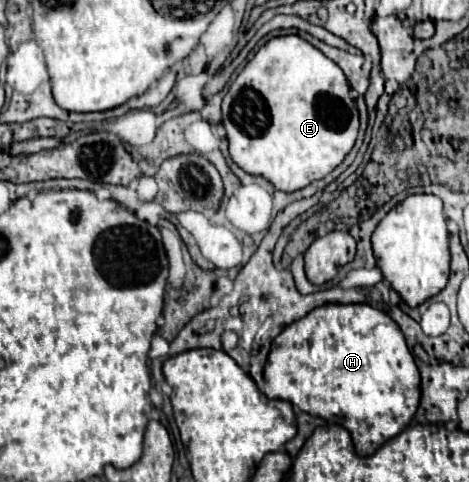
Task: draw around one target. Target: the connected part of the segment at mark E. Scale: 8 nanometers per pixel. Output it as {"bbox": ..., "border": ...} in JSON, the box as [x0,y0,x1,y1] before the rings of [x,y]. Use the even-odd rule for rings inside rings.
{"bbox":[222,35,358,193],"border":[[[298,35],[274,37],[246,63],[222,101],[222,125],[226,129],[232,161],[250,175],[268,179],[276,189],[292,193],[334,171],[356,143],[358,109],[348,95],[350,87],[342,69],[322,51]]]}

